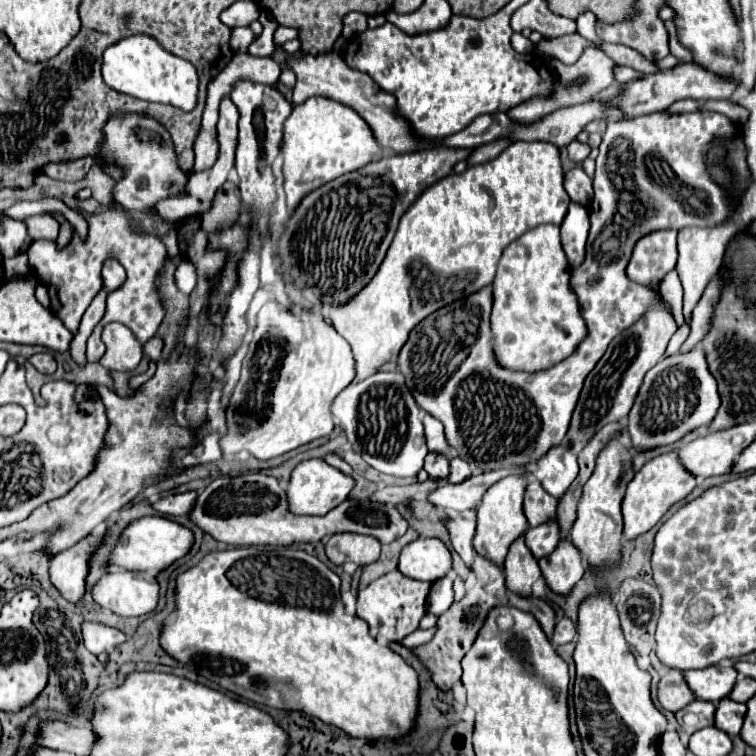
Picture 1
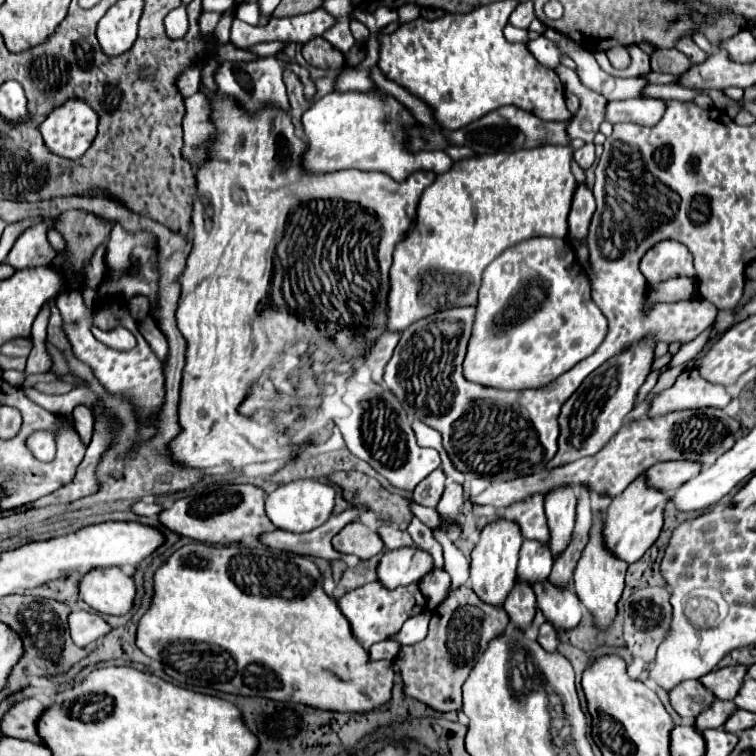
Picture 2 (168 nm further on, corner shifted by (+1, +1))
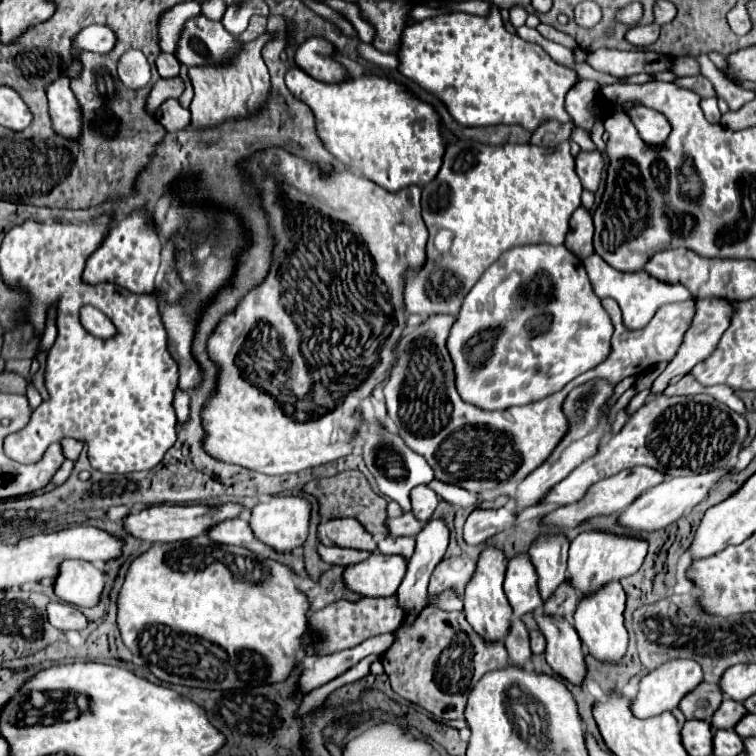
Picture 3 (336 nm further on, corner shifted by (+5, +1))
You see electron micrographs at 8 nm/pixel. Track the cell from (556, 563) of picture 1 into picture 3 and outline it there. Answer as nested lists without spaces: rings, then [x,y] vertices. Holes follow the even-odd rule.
[[[534,615],[534,619],[546,637],[546,661],[550,667],[564,679],[582,683],[586,675],[584,653],[580,635],[576,633],[572,621],[556,615]]]

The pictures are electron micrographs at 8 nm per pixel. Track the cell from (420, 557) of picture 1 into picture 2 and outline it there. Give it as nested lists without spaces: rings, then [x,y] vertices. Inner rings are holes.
[[[402,547],[386,551],[376,567],[376,577],[386,589],[418,583],[432,571],[432,557],[418,547]]]

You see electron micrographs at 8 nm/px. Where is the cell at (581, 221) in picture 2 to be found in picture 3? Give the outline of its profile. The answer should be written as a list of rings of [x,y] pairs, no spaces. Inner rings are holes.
[[[580,205],[572,219],[570,219],[570,231],[566,235],[566,247],[576,253],[580,259],[588,257],[594,249],[592,249],[592,233],[594,233],[594,225],[592,225],[592,213],[590,209],[586,209],[584,205]]]

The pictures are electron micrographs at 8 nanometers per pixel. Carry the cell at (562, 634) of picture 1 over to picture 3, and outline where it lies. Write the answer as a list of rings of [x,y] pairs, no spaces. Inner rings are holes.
[[[530,631],[530,645],[532,645],[532,653],[538,655],[538,653],[544,653],[546,649],[546,639],[540,631]]]

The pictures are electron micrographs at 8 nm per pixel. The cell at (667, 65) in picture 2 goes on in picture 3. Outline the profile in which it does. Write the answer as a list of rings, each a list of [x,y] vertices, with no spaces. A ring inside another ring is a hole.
[[[674,57],[672,61],[672,69],[670,69],[674,75],[678,77],[684,77],[684,75],[698,75],[700,69],[696,65],[696,59],[694,57]]]

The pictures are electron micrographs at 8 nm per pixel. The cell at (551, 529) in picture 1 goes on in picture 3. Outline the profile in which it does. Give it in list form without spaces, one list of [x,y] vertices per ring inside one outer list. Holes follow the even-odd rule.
[[[518,553],[508,561],[504,593],[514,609],[514,617],[522,617],[528,611],[542,607],[538,591],[538,573],[528,553]]]

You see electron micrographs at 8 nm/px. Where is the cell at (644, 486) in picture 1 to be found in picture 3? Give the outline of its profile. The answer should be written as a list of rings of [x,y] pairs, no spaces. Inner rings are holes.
[[[590,529],[580,533],[570,543],[570,557],[568,557],[568,579],[580,593],[596,591],[598,585],[604,585],[614,579],[624,579],[636,573],[646,557],[648,541],[636,535],[622,535],[622,533],[608,533],[600,529]]]

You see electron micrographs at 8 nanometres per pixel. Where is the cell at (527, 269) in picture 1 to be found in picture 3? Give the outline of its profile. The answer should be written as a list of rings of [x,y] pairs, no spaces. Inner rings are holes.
[[[524,245],[524,247],[512,247],[508,253],[502,253],[496,263],[492,263],[484,275],[478,279],[478,283],[472,287],[472,291],[466,295],[462,309],[456,317],[456,325],[452,327],[452,333],[448,337],[448,351],[452,353],[454,369],[456,369],[456,389],[460,397],[472,405],[480,405],[482,409],[508,409],[512,405],[526,405],[532,401],[538,401],[550,393],[560,391],[568,381],[578,377],[580,373],[596,367],[610,349],[610,337],[612,337],[612,321],[604,307],[600,305],[600,299],[596,293],[592,293],[592,285],[588,281],[588,275],[584,273],[582,261],[570,253],[564,245],[552,247],[552,245]]]

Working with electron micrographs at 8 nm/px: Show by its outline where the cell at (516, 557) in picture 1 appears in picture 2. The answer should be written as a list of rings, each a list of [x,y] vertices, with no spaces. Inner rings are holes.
[[[516,581],[512,593],[504,603],[504,611],[510,617],[510,625],[514,625],[520,631],[526,631],[536,613],[536,597],[532,587],[524,581]]]

